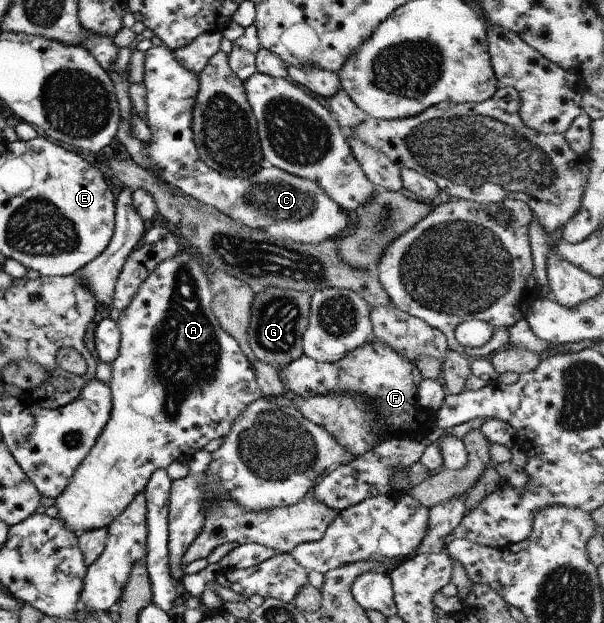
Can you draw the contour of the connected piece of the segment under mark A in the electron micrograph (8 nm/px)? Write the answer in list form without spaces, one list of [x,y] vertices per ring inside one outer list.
[[[184,252],[175,254],[168,260],[163,260],[156,268],[144,279],[139,286],[136,294],[131,298],[129,305],[121,312],[114,313],[113,316],[117,322],[120,338],[119,351],[116,358],[109,364],[111,366],[111,377],[107,382],[111,392],[111,411],[108,422],[104,425],[102,432],[98,435],[94,446],[88,451],[88,454],[82,459],[82,462],[75,468],[68,484],[64,490],[54,499],[54,508],[56,508],[58,520],[71,532],[80,536],[83,532],[101,529],[107,527],[132,500],[137,492],[142,492],[148,477],[151,476],[154,469],[166,468],[171,462],[182,461],[186,463],[189,458],[202,446],[208,444],[212,438],[223,437],[231,427],[233,420],[240,416],[240,413],[257,398],[261,397],[261,392],[255,381],[253,368],[246,360],[245,354],[238,347],[236,340],[227,335],[217,323],[216,317],[211,311],[212,293],[210,292],[208,277],[200,270],[196,259],[197,254]]]

